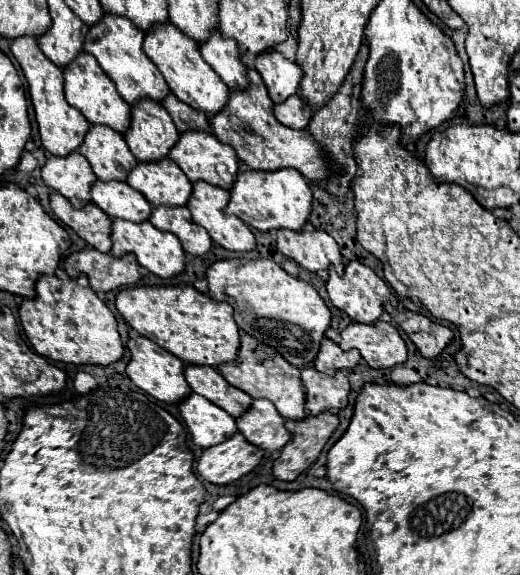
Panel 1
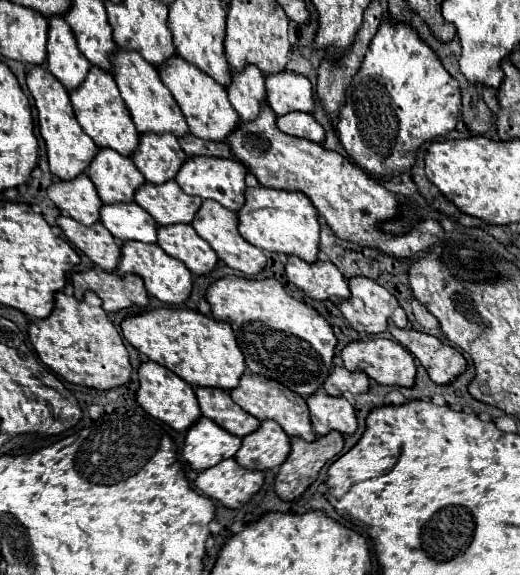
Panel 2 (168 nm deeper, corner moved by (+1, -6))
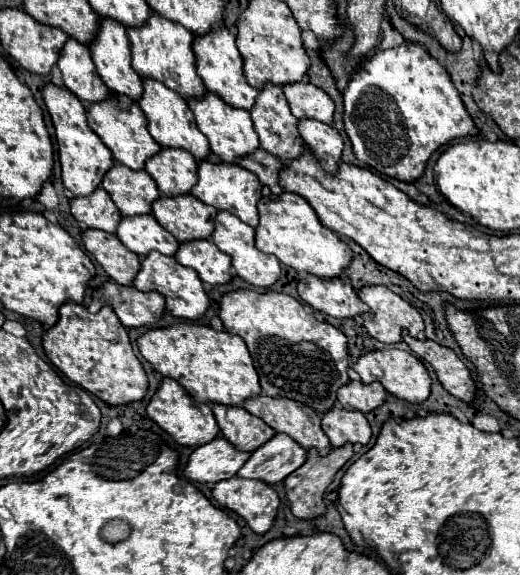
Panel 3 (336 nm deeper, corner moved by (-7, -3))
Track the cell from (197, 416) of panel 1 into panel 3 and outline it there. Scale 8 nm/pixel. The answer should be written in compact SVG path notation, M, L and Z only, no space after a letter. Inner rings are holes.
M222 436L196 448L190 454L190 460L184 468L184 476L190 482L200 484L216 484L220 480L228 480L236 476L236 472L248 460L248 452L240 452L228 444Z

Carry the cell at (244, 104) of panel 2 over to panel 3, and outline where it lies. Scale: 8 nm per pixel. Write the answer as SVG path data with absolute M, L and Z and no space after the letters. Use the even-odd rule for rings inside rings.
M266 84L266 88L260 90L258 100L256 100L256 104L254 104L250 114L252 114L254 128L256 128L258 136L260 136L262 148L266 152L270 152L272 156L278 156L280 160L294 160L294 158L298 158L304 152L306 142L302 140L302 136L298 132L298 118L292 116L290 106L286 104L286 96L284 96L280 86Z

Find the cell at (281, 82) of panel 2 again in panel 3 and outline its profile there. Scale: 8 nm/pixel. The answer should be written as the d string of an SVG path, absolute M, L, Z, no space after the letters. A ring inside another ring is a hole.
M296 82L296 84L288 84L284 88L286 100L290 104L290 110L294 112L296 118L312 118L324 124L332 124L332 116L334 116L334 102L332 98L316 88L314 84L304 84L304 82Z

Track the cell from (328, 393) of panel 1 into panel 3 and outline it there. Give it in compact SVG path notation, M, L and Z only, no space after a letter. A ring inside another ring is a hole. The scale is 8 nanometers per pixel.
M332 408L322 418L322 430L326 432L332 448L340 448L342 444L362 444L366 446L372 438L370 424L362 412Z

